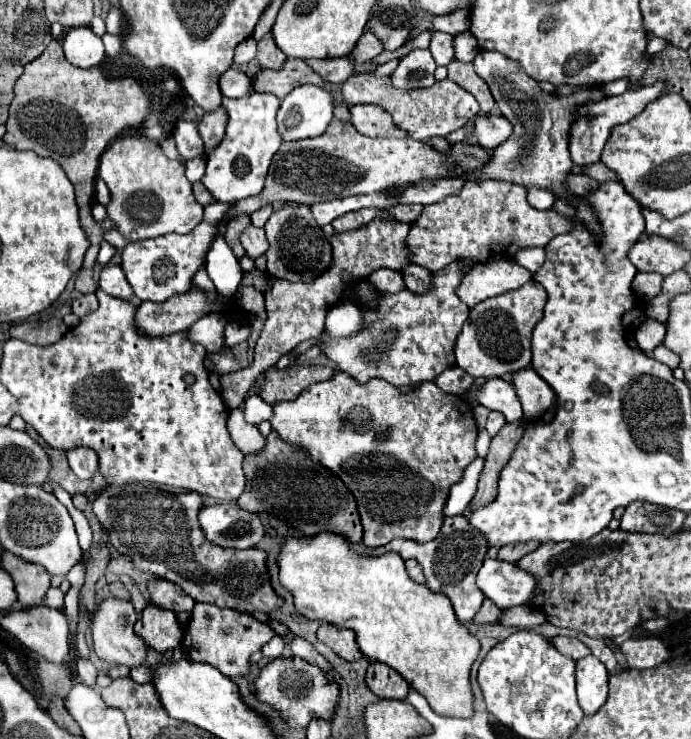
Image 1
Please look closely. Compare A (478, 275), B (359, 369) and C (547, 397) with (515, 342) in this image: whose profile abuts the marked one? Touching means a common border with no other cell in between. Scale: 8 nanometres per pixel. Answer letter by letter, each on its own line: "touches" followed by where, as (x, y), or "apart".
A: touches (501, 294)
B: touches (458, 335)
C: touches (520, 370)

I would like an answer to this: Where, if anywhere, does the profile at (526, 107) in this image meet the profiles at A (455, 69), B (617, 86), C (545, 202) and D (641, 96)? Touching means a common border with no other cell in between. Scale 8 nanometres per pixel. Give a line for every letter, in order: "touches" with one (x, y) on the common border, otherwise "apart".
A: touches (486, 84)
B: touches (603, 91)
C: touches (544, 188)
D: touches (572, 127)

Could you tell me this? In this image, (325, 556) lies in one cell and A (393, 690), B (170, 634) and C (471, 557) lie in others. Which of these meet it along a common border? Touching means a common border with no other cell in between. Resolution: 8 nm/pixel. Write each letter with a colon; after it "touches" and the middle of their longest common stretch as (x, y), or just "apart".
A: touches (394, 670)
B: apart
C: touches (448, 600)

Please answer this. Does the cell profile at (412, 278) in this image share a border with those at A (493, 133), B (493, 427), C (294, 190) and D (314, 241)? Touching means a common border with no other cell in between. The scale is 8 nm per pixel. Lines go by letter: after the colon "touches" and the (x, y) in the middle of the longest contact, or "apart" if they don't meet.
A: apart
B: apart
C: apart
D: apart

